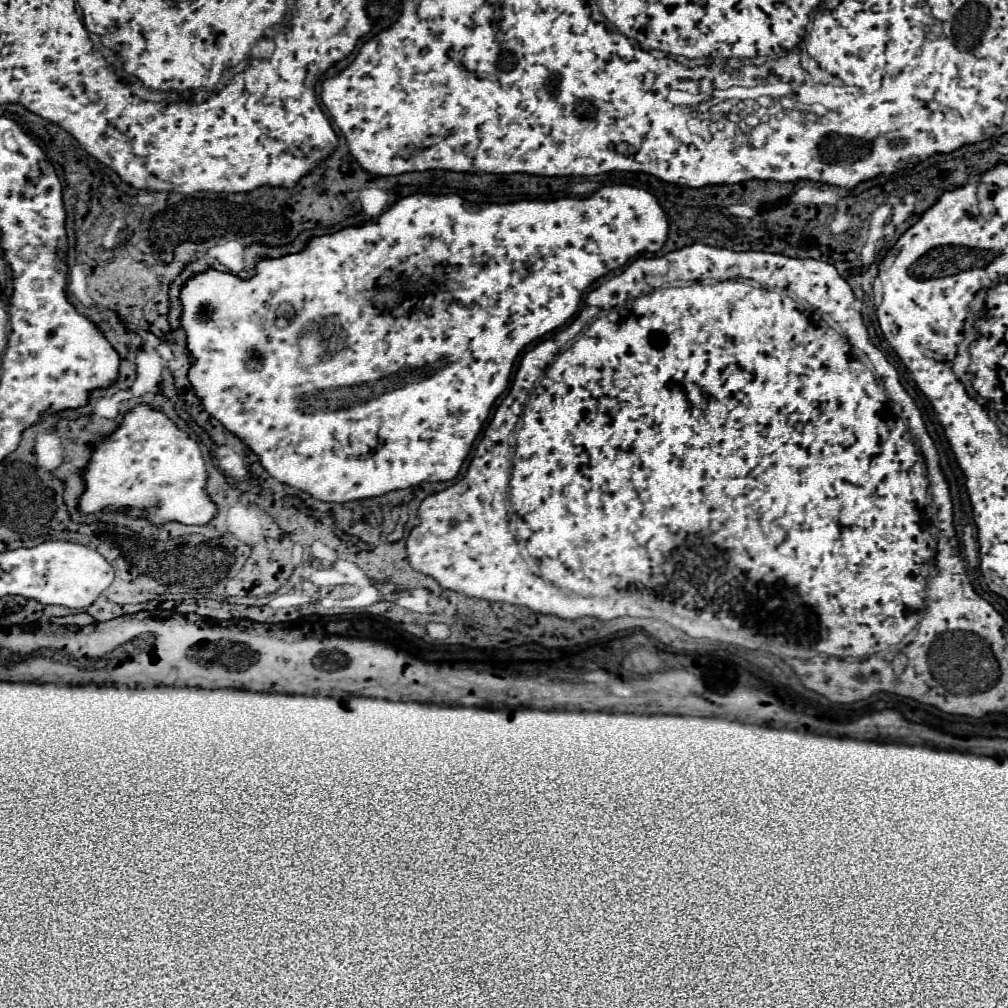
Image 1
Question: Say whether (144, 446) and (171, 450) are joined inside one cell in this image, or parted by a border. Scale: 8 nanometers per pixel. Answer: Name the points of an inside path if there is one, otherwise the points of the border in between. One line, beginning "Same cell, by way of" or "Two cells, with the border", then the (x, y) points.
Same cell, by way of (148, 445), (168, 442)

